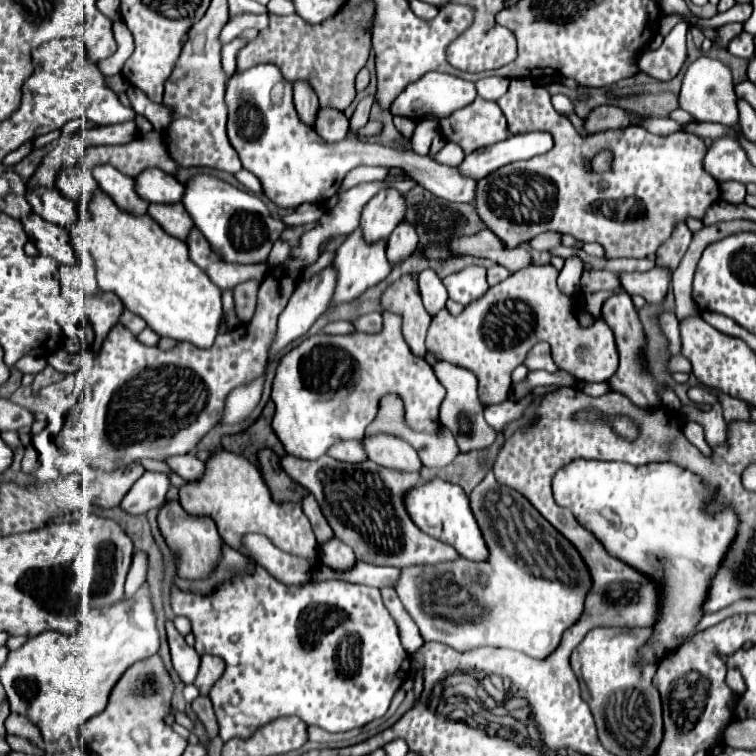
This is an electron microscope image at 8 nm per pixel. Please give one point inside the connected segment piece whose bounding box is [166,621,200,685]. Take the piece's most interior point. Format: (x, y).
(186, 661)

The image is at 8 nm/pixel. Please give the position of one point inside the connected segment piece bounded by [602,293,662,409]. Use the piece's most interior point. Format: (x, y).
(633, 379)

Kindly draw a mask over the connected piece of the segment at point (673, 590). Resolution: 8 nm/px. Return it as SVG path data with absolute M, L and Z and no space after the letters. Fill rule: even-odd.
M574 459L552 477L552 495L560 507L572 511L584 529L598 537L612 557L646 573L658 585L660 609L652 627L654 637L642 647L640 663L664 659L704 615L712 579L738 533L734 509L708 513L706 505L714 499L716 489L670 461L634 467L616 461Z

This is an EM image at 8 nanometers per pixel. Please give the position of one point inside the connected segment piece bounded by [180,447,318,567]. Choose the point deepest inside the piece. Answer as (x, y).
(233, 493)

